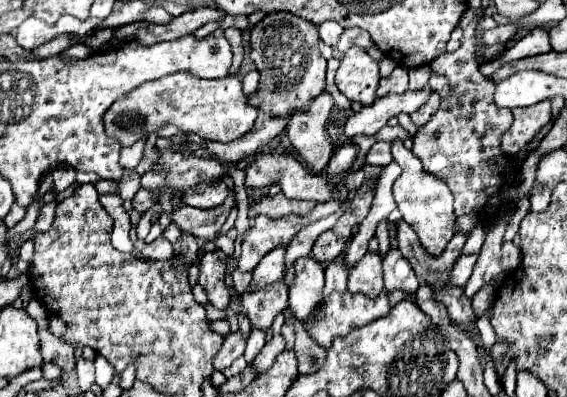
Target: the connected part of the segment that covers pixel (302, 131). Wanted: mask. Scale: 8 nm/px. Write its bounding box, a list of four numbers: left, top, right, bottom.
[287,92,333,172]

